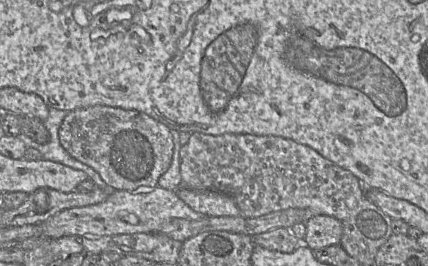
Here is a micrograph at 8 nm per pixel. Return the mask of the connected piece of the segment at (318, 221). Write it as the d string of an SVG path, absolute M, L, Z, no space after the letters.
M313 215L305 223L306 235L303 241L312 250L340 244L343 226L335 217Z

